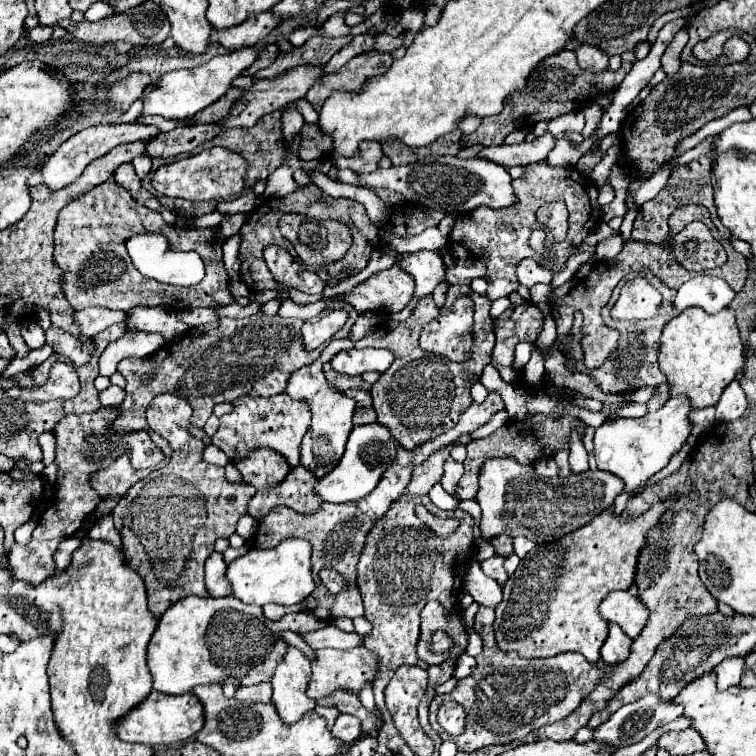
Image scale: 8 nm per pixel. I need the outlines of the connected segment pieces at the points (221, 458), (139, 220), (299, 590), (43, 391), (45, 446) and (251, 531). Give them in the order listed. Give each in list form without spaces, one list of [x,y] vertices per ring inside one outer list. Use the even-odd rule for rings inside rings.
[[[209,444],[205,448],[205,460],[211,462],[211,464],[219,464],[219,466],[225,466],[229,462],[229,458],[223,454],[223,450],[217,448],[217,446],[213,446],[213,444]]]
[[[107,180],[95,186],[91,192],[73,200],[69,206],[65,206],[59,212],[53,258],[57,266],[65,272],[63,288],[69,304],[75,310],[83,310],[87,306],[103,306],[111,310],[123,310],[123,312],[129,312],[137,306],[165,306],[169,310],[173,308],[181,310],[181,308],[195,308],[195,306],[209,308],[213,304],[227,306],[235,302],[233,294],[229,292],[229,276],[225,276],[225,266],[223,266],[221,228],[183,230],[183,228],[169,226],[163,220],[157,226],[157,218],[159,218],[157,212],[137,204],[133,196],[125,188],[119,188],[115,180]],[[141,232],[163,232],[167,234],[171,248],[195,250],[205,262],[205,280],[191,288],[181,288],[181,286],[161,284],[141,276],[139,270],[135,270],[131,258],[127,256],[123,244],[123,240]]]
[[[289,538],[269,550],[251,548],[245,556],[233,560],[227,566],[227,582],[231,584],[233,596],[245,604],[255,604],[255,606],[299,604],[315,588],[311,578],[311,544],[307,540]]]
[[[57,362],[51,368],[49,380],[40,387],[26,390],[22,387],[13,387],[4,391],[6,397],[25,402],[43,403],[58,398],[75,398],[79,394],[79,378],[71,364]]]
[[[43,434],[39,438],[39,444],[41,444],[41,450],[43,450],[42,462],[45,466],[48,466],[55,460],[55,436],[53,434]]]
[[[245,514],[245,516],[241,516],[241,520],[237,522],[237,534],[239,534],[239,536],[243,536],[245,540],[249,540],[249,538],[253,538],[253,536],[255,536],[257,526],[259,526],[259,522],[257,522],[253,516]]]

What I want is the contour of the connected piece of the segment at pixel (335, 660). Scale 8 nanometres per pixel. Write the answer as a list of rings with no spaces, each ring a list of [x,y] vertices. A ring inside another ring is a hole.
[[[359,646],[355,650],[349,650],[349,652],[343,652],[343,650],[317,650],[315,652],[315,662],[313,664],[313,678],[309,682],[309,690],[307,694],[311,698],[323,698],[323,696],[331,696],[333,692],[337,690],[345,690],[345,692],[351,692],[351,694],[359,694],[365,686],[373,684],[375,678],[377,678],[377,672],[379,672],[379,660],[377,660],[377,654],[371,652],[369,648],[365,646]]]

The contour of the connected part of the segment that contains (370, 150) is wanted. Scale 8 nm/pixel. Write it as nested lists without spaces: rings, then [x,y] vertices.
[[[363,142],[361,152],[353,158],[343,158],[343,156],[331,156],[331,162],[337,168],[349,168],[355,174],[367,174],[379,168],[379,160],[383,158],[383,150],[379,142]]]

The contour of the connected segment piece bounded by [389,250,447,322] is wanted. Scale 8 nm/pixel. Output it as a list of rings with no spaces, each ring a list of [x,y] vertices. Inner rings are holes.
[[[415,252],[415,254],[399,254],[397,266],[413,274],[415,278],[415,298],[398,314],[390,314],[390,320],[402,322],[406,320],[417,302],[425,296],[431,296],[437,284],[447,282],[447,268],[439,252]]]

